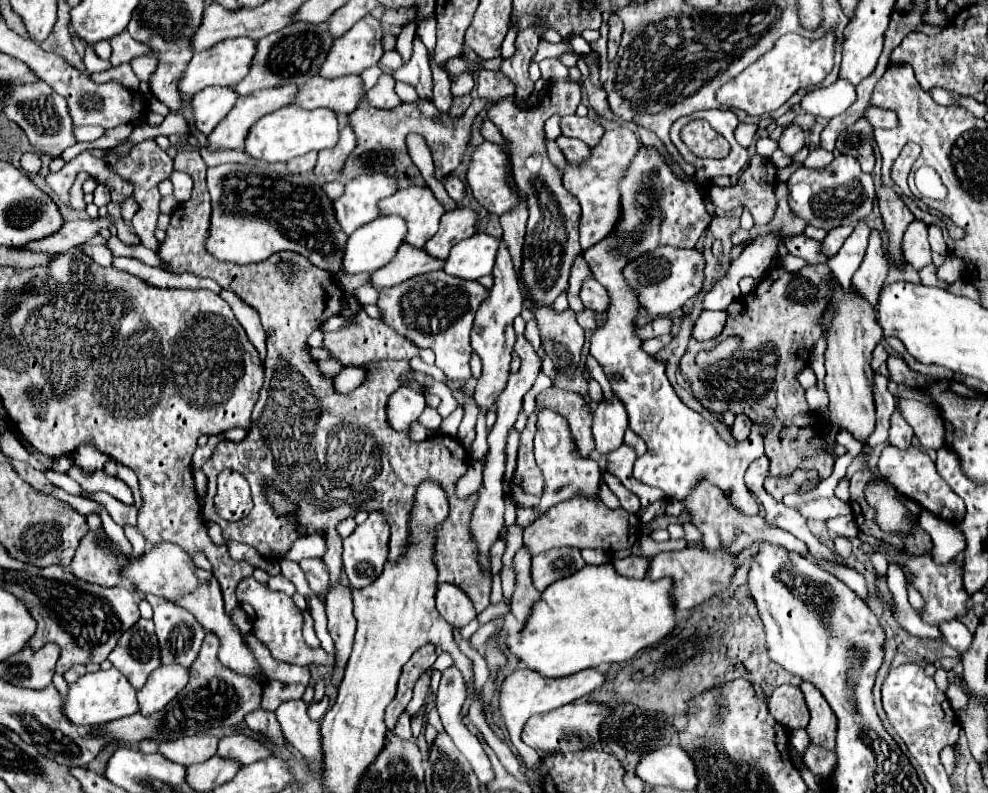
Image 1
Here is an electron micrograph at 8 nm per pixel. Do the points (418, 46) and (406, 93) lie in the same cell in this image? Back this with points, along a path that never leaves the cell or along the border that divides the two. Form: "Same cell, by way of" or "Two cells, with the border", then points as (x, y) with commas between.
Two cells, with the border (397, 82), (404, 82), (413, 85), (413, 88), (416, 88), (416, 91), (418, 92), (419, 98)

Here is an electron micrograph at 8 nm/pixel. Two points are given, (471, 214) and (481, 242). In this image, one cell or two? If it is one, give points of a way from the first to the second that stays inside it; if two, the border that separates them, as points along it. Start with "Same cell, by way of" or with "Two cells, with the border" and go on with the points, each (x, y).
Two cells, with the border (446, 260), (456, 243), (477, 233)

